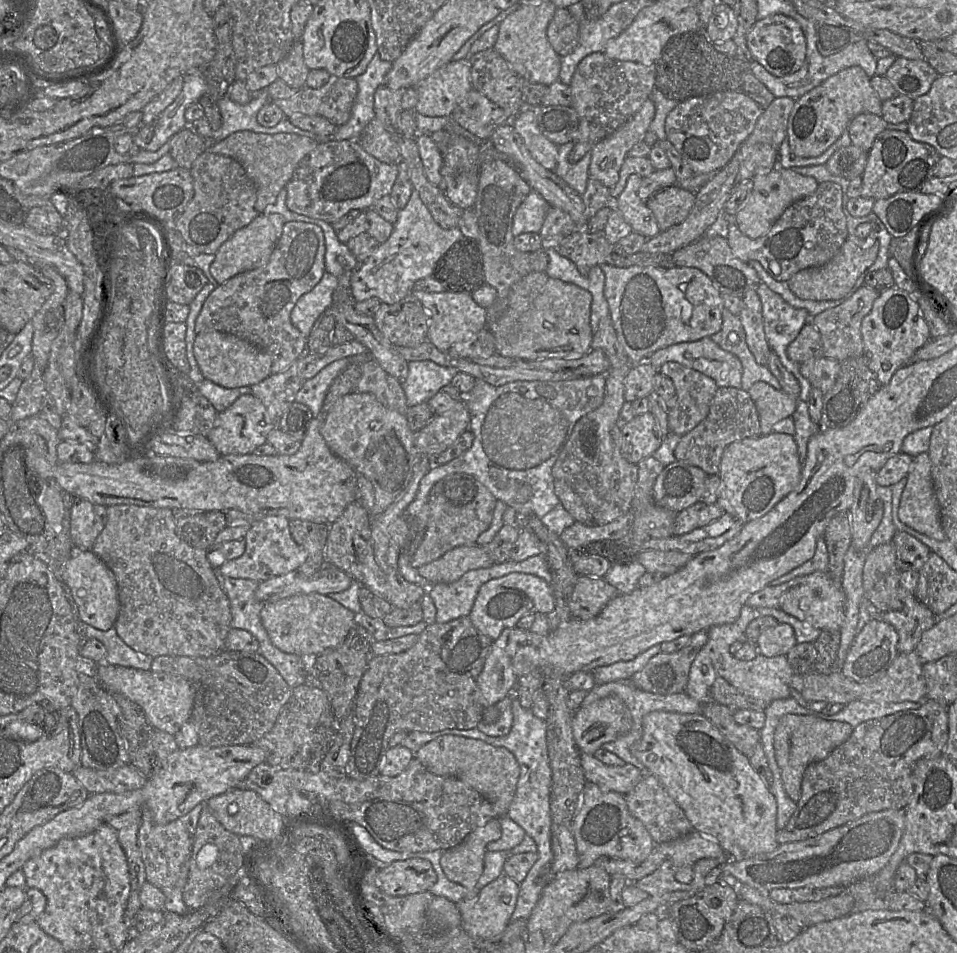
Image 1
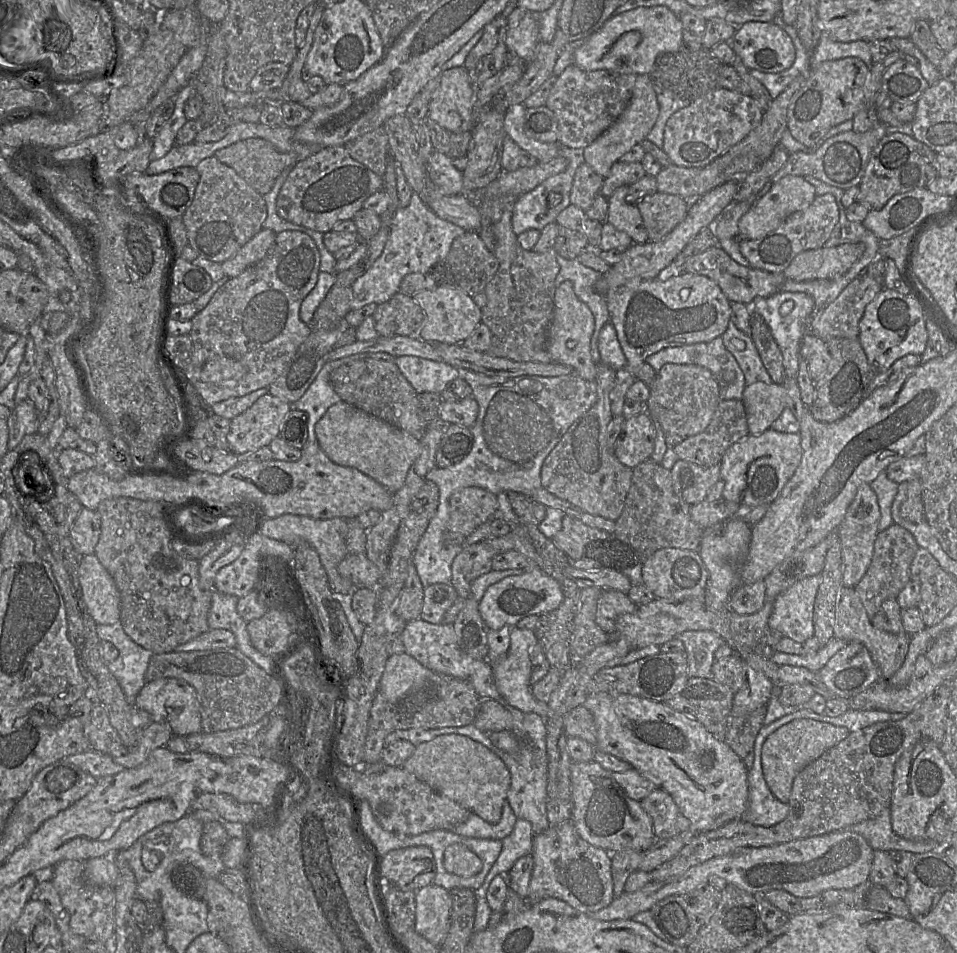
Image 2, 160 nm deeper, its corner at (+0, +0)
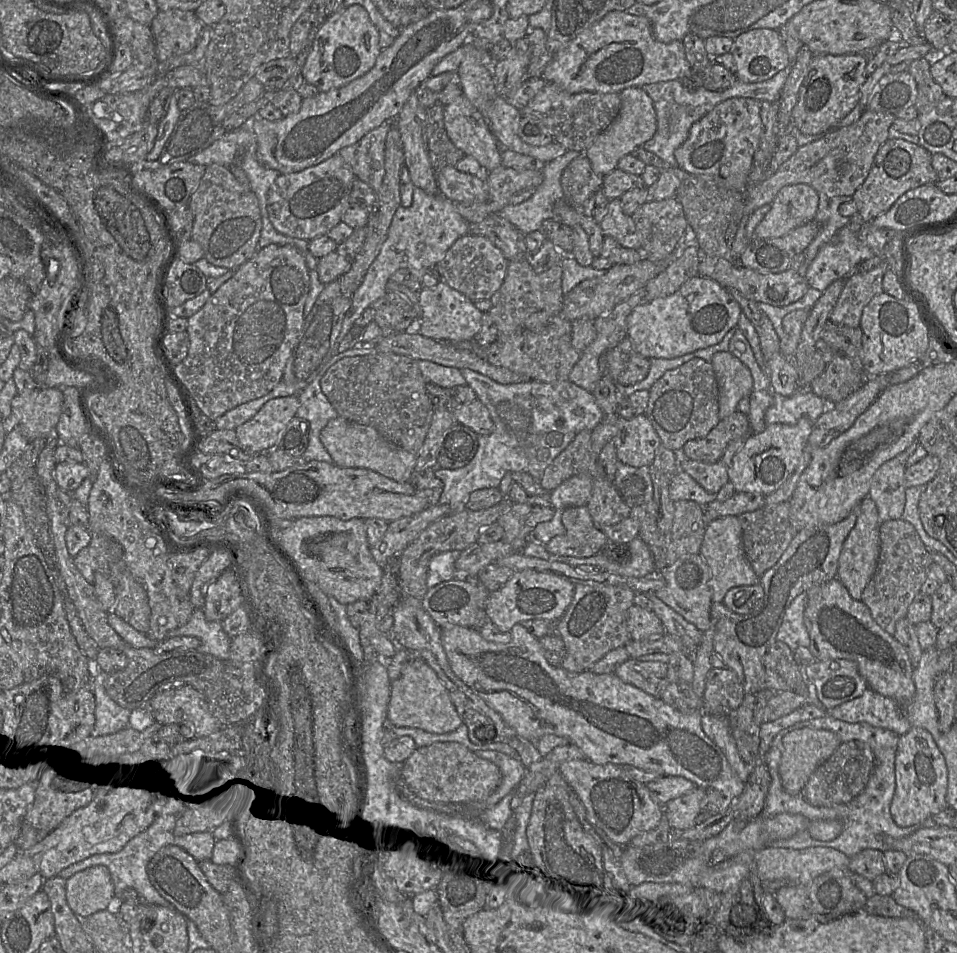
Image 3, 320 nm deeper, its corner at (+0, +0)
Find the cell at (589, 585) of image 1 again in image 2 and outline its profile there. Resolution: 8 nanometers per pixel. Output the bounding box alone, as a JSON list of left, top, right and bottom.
[595,589,638,634]

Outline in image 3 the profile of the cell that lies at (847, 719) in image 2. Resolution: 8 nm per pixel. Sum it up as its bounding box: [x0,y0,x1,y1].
[759,713,922,857]

